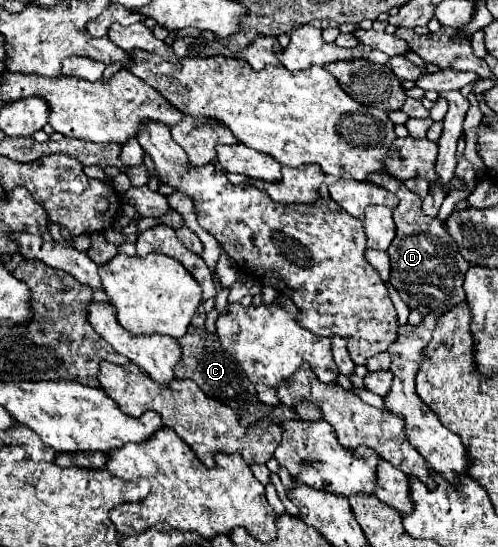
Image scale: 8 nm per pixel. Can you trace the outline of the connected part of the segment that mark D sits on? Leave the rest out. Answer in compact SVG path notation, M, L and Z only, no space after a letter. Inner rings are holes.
M379 171L369 177L371 183L391 191L397 195L399 205L393 209L393 221L395 221L395 239L391 241L387 253L391 257L391 275L389 281L399 291L401 299L409 305L409 309L417 309L421 315L427 313L427 309L435 309L435 313L447 313L455 305L459 305L465 299L463 293L463 281L465 273L469 269L467 261L459 255L459 249L451 237L447 237L447 231L443 229L443 221L435 217L427 217L421 211L421 199L411 193L397 177ZM431 275L431 281L425 281Z

